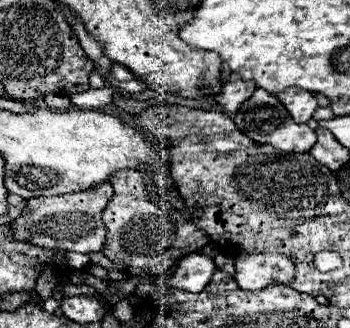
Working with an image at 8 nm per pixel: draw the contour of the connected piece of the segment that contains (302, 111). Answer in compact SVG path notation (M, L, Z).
M285 89L281 93L275 93L275 97L287 107L297 123L307 123L317 109L317 99L313 97L313 93L303 89Z

